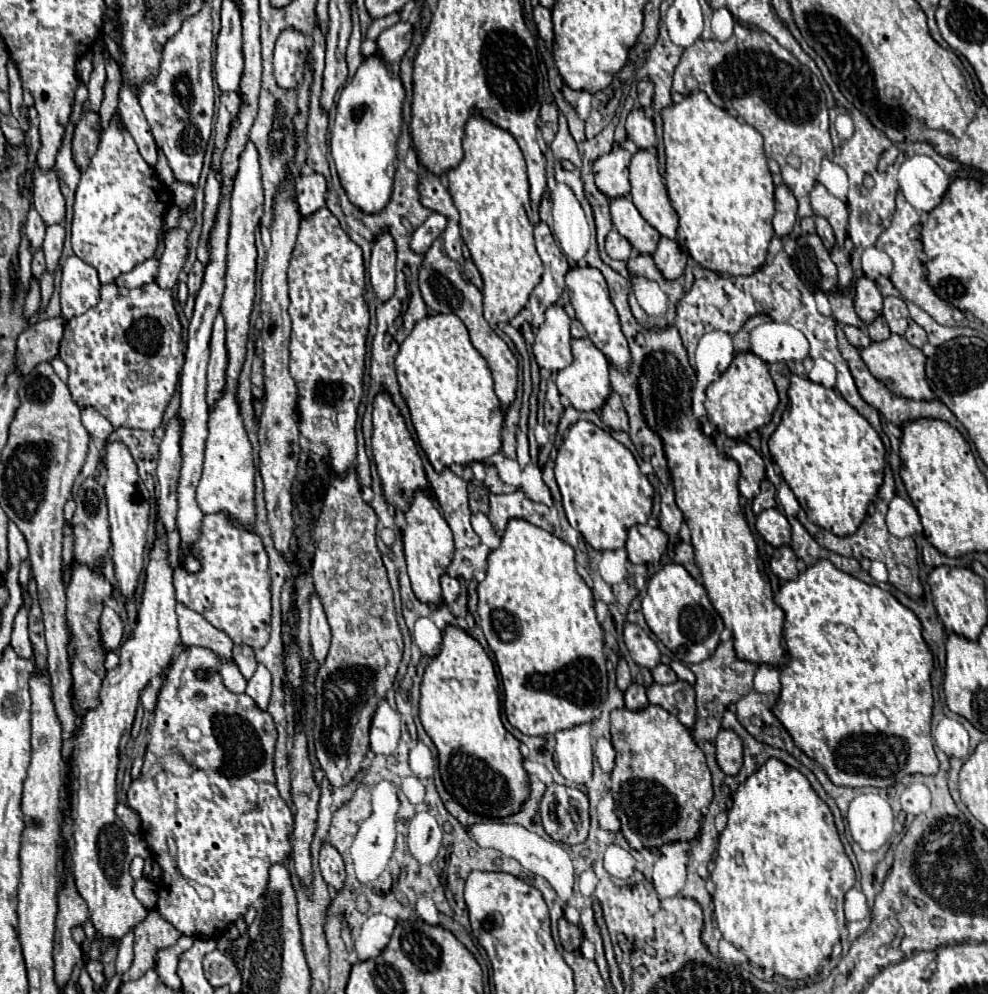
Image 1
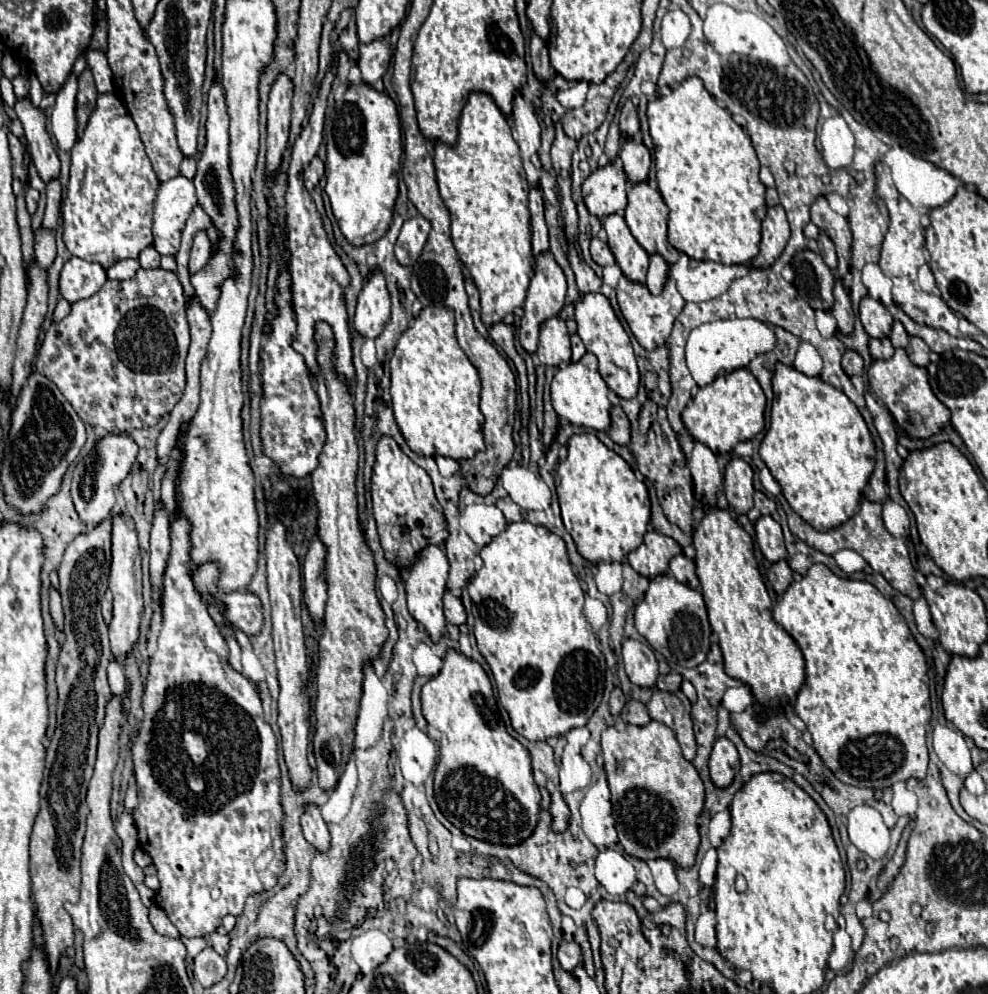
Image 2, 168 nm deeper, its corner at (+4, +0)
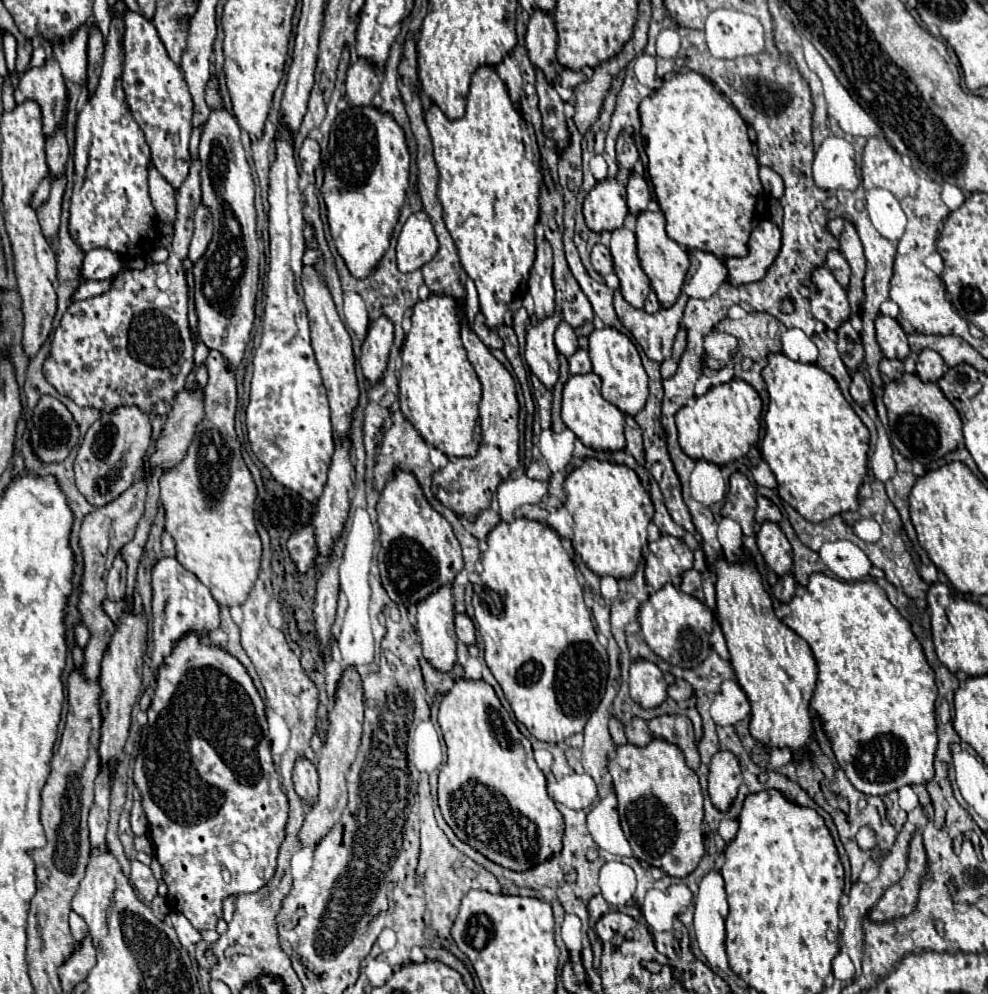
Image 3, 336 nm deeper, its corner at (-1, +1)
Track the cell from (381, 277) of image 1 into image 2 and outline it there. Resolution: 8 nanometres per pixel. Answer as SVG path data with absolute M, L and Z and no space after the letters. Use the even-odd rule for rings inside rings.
M373 274L365 280L365 288L357 300L353 316L353 330L363 338L375 340L391 316L391 300L383 274Z

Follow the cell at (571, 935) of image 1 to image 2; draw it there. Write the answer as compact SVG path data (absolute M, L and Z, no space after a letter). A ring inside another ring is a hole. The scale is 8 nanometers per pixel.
M563 938L561 946L559 946L559 952L557 952L557 958L559 958L559 964L561 964L563 970L573 972L575 966L581 962L581 948L579 948L579 944L575 940Z

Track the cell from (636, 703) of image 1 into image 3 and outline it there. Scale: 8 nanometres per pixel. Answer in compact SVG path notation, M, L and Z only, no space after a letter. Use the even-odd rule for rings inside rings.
M634 717L634 719L626 725L626 737L628 737L630 743L634 743L634 745L638 745L638 747L648 745L650 739L652 739L652 733L650 733L650 729L648 729L648 721Z

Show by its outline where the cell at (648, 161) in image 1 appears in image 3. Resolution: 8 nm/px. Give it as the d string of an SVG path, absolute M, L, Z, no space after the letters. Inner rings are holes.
M642 211L636 217L636 239L638 239L638 257L644 273L650 277L650 283L662 305L672 305L682 289L682 281L690 267L688 251L676 241L670 241L666 235L666 219L662 211Z

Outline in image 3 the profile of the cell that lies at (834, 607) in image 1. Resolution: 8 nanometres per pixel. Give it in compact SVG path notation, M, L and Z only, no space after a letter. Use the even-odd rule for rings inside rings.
M812 573L810 581L802 595L794 595L788 603L790 613L782 619L792 631L796 631L812 649L816 665L818 665L818 681L816 691L810 703L810 709L820 717L822 729L828 735L832 743L834 757L838 765L844 769L848 781L866 795L886 795L890 791L900 789L902 785L916 785L916 783L928 783L934 777L934 753L936 753L936 717L934 717L934 701L936 701L936 683L934 683L934 671L930 669L924 651L918 643L918 639L912 633L910 623L898 613L898 609L888 601L886 591L876 585L874 581L840 581L836 577L824 575L824 573Z

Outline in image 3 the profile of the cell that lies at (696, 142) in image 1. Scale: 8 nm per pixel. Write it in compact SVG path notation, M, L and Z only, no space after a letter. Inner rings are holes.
M684 71L664 77L664 87L640 103L640 119L646 139L648 173L654 183L656 201L666 217L668 237L686 249L708 251L718 259L746 257L752 229L768 217L768 201L758 179L760 165L748 139L748 125L736 107L708 79L696 75L696 71Z

